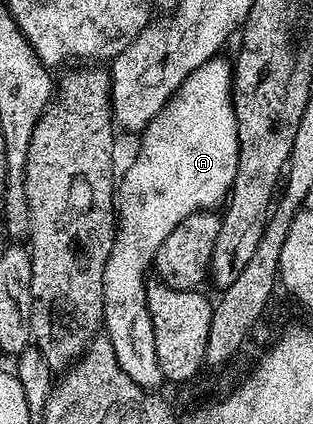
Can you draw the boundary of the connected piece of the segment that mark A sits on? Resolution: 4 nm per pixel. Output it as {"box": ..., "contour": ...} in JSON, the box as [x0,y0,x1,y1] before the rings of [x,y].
{"box":[104,59,238,390],"contour":[[[222,59],[206,60],[195,72],[190,73],[156,114],[156,118],[152,118],[150,125],[142,129],[142,145],[134,161],[127,166],[126,173],[123,176],[121,173],[116,188],[114,245],[104,266],[104,336],[112,342],[112,350],[116,350],[116,362],[120,362],[120,370],[124,370],[132,382],[147,390],[158,390],[164,384],[164,377],[158,367],[156,342],[152,339],[146,310],[146,271],[151,271],[160,242],[164,242],[164,238],[176,230],[181,220],[197,212],[217,209],[217,204],[221,205],[229,197],[238,173],[238,123],[234,113],[232,64],[229,59]]]}

